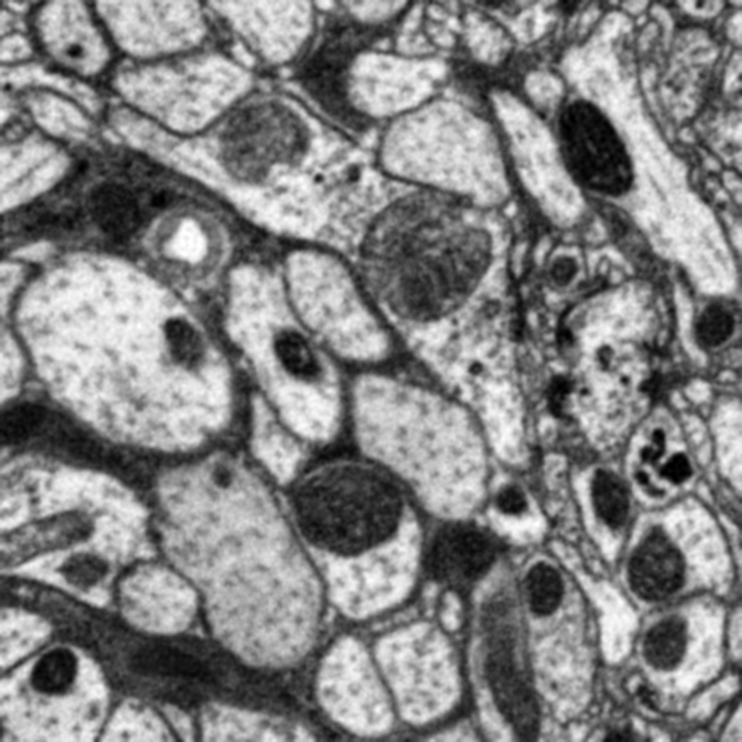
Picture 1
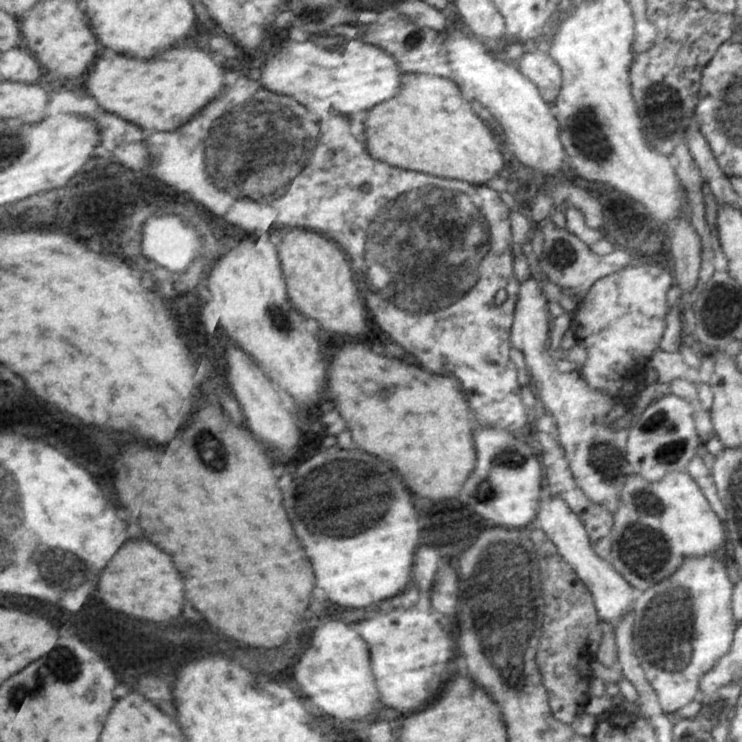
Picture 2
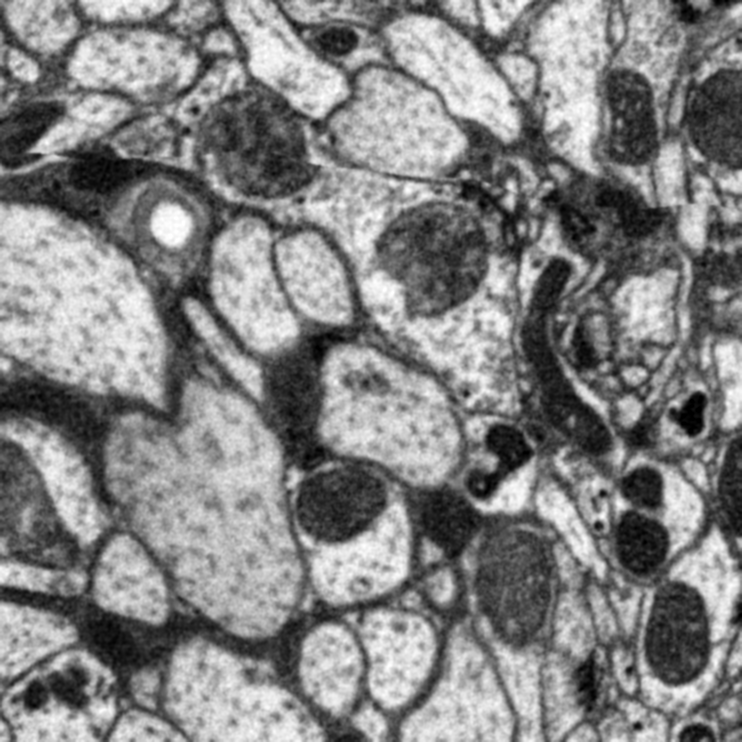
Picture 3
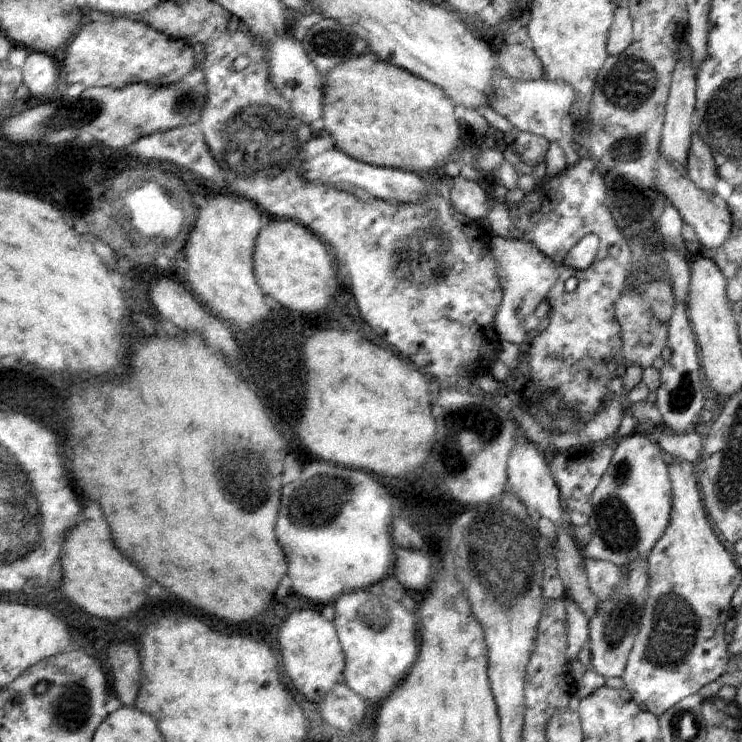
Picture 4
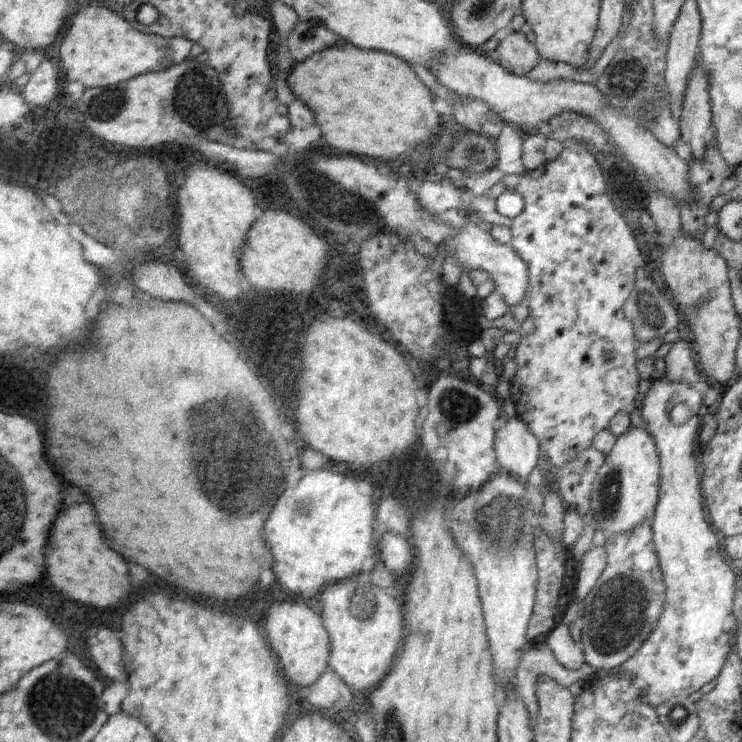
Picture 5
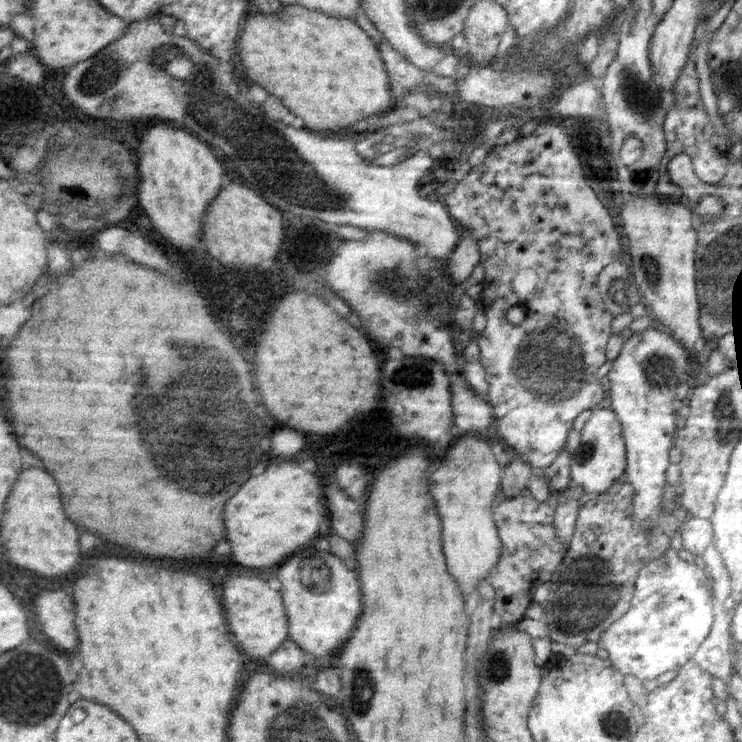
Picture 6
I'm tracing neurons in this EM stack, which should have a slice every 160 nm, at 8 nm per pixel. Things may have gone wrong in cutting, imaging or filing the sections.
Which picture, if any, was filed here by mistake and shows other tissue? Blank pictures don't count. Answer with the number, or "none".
none

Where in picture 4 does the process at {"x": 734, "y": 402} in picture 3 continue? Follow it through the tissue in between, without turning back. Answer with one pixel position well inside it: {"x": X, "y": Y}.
{"x": 722, "y": 361}

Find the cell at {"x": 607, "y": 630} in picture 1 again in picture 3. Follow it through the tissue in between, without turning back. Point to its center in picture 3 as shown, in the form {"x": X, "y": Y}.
{"x": 554, "y": 507}

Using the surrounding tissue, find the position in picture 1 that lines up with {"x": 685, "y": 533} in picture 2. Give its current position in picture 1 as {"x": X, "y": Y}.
{"x": 681, "y": 541}

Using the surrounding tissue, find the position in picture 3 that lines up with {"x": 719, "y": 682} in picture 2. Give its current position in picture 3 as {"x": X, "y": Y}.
{"x": 726, "y": 691}

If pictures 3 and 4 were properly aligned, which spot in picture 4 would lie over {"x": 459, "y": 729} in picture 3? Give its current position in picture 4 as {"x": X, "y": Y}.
{"x": 448, "y": 728}

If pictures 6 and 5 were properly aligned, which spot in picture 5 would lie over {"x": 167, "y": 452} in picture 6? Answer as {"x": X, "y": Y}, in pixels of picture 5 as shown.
{"x": 195, "y": 470}

